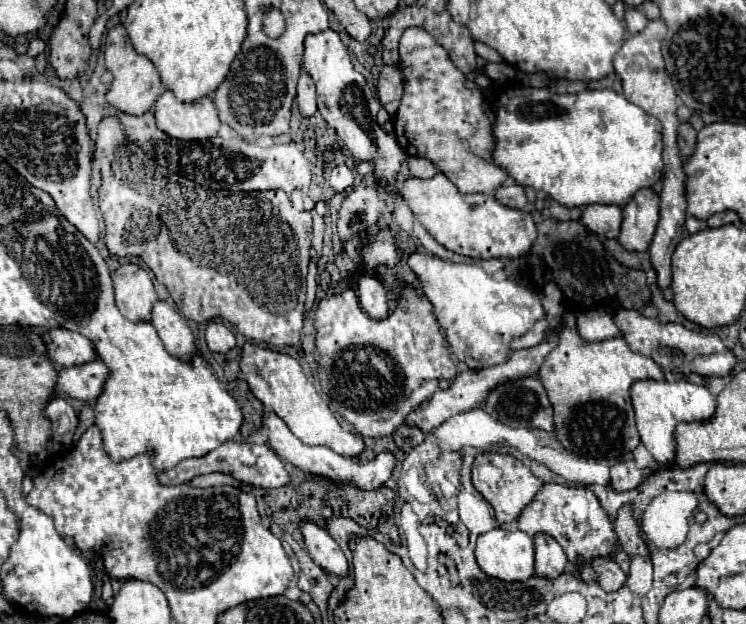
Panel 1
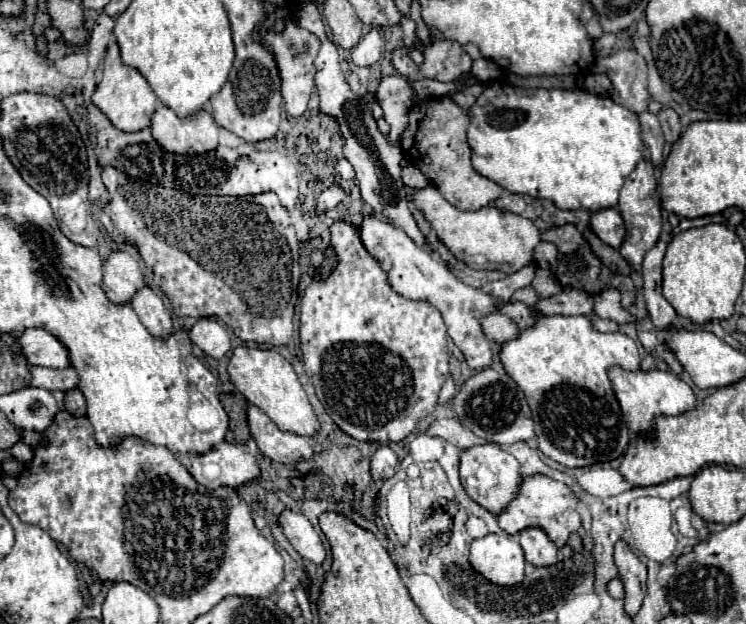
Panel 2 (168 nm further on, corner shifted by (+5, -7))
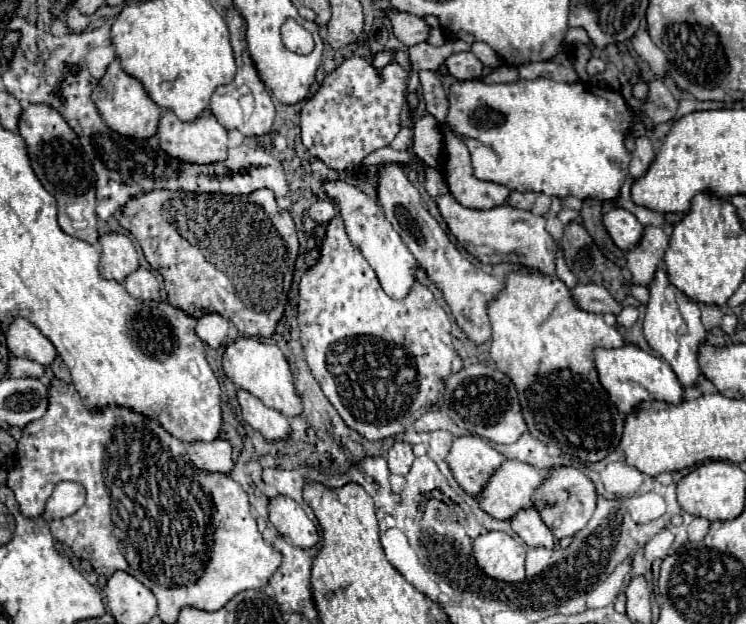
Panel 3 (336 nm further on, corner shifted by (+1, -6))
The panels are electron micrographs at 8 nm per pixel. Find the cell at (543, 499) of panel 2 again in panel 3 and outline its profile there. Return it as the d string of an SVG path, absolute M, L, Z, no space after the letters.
M507 460L493 476L493 480L489 480L489 484L485 486L485 492L481 492L481 496L477 496L479 506L491 514L495 520L511 520L519 510L527 510L527 508L535 508L533 502L533 492L545 482L545 474L525 462L519 460Z

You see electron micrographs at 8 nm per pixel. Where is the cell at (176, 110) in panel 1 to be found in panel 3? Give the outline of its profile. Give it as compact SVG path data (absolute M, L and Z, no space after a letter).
M165 110L163 118L159 120L157 136L159 136L161 148L169 156L185 160L185 162L211 164L217 160L225 160L225 156L227 156L227 130L217 122L217 118L211 114L211 110L205 110L191 122L183 122L175 116L173 110Z

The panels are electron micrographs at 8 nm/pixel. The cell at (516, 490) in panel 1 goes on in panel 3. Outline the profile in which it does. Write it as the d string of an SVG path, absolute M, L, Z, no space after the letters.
M471 434L455 438L447 456L455 480L473 498L485 490L485 486L505 460L507 458L497 452L489 440Z

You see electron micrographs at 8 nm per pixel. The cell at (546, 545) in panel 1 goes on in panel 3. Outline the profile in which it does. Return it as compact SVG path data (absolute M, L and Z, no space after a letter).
M525 510L525 512L517 512L517 516L513 516L511 528L519 534L519 538L531 546L531 548L555 548L555 538L549 530L549 526L541 520L537 510Z

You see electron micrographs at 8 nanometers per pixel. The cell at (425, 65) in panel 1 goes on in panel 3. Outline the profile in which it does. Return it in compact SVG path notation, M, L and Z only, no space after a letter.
M447 124L441 126L441 132L443 132L443 160L441 160L441 166L439 170L443 172L443 178L449 186L449 192L453 194L453 198L465 206L465 208L477 208L477 210L489 210L489 208L495 208L495 206L501 206L507 202L511 190L501 186L501 184L495 184L495 182L483 182L483 180L477 180L473 176L473 168L471 168L471 156L469 156L469 150L465 146L465 142L451 132L451 128Z

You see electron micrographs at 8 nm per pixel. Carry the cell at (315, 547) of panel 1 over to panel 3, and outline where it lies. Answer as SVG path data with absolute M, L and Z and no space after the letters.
M277 496L269 502L269 520L279 534L297 548L309 550L319 542L315 524L309 520L303 508L287 496Z

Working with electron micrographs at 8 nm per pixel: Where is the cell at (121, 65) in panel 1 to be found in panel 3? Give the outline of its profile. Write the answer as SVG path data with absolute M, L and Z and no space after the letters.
M115 58L105 76L99 80L99 86L95 86L93 90L93 102L97 106L97 110L101 112L105 124L109 128L113 128L115 132L121 132L123 136L133 136L133 138L149 138L157 132L157 122L161 118L161 108L149 98L145 86L129 76L121 64L119 64L119 58Z

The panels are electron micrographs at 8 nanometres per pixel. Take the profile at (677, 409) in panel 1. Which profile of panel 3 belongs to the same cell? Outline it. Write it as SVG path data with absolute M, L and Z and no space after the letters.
M625 344L623 348L613 348L613 350L605 350L605 348L595 350L595 366L603 388L609 392L609 398L623 414L631 414L633 408L639 406L641 402L659 400L675 406L683 402L685 392L673 368L665 360L655 358L653 354L643 352L633 344Z

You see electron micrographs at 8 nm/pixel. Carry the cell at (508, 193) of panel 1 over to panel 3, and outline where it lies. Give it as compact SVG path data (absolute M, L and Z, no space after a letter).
M511 192L507 204L513 208L521 208L521 210L531 210L533 202L535 202L537 194L535 192Z

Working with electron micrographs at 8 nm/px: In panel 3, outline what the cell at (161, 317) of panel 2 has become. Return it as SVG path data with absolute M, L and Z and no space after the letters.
M139 268L137 272L129 274L129 276L125 278L123 286L125 286L127 292L129 292L133 298L137 298L137 300L155 300L155 302L161 300L159 282L157 282L157 278L153 276L153 272L149 272L149 270Z

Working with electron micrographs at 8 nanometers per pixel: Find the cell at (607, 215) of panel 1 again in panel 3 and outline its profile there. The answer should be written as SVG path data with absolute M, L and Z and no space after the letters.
M613 208L603 216L603 224L609 232L609 236L613 238L613 242L621 248L621 250L629 250L633 248L641 236L643 236L643 226L639 224L639 220L623 210L623 208Z

